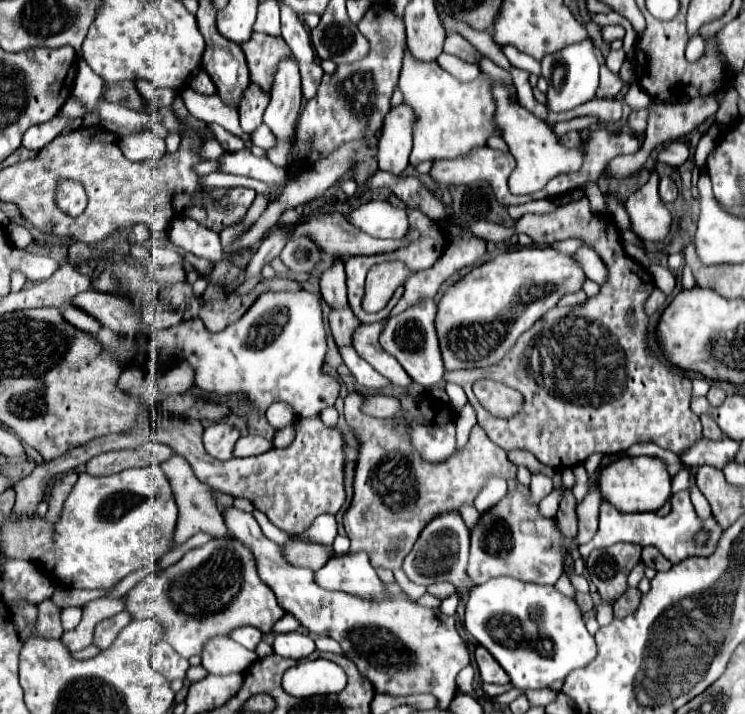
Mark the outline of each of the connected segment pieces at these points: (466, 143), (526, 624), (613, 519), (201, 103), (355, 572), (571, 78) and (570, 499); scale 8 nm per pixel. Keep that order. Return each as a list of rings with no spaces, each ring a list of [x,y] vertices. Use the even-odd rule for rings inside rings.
[[[404,46],[404,64],[398,86],[404,94],[404,102],[418,114],[418,124],[414,126],[414,148],[410,154],[412,166],[418,166],[424,160],[462,156],[476,146],[484,146],[490,134],[498,134],[492,124],[494,98],[486,74],[480,74],[476,80],[466,84],[458,82],[436,62],[418,62]]]
[[[506,576],[492,578],[470,590],[464,626],[496,658],[518,690],[552,686],[570,672],[588,666],[598,652],[576,600],[560,594],[554,586],[528,584]]]
[[[687,489],[672,496],[671,506],[670,514],[656,516],[654,512],[620,512],[614,506],[610,506],[610,502],[602,502],[602,506],[600,506],[600,526],[598,526],[596,536],[588,544],[582,544],[578,548],[582,558],[588,558],[594,548],[608,548],[608,546],[618,544],[618,542],[632,542],[632,544],[638,544],[638,546],[654,546],[672,564],[678,564],[678,562],[682,562],[690,556],[710,556],[716,550],[718,538],[722,536],[724,528],[721,528],[712,516],[706,520],[701,520],[696,516]],[[700,529],[710,530],[710,540],[708,540],[708,546],[704,546],[704,548],[696,548],[692,544],[694,532]]]
[[[186,88],[186,90],[182,92],[182,100],[184,100],[188,112],[190,112],[194,118],[198,118],[198,120],[202,120],[202,122],[206,122],[206,124],[218,124],[218,126],[222,126],[224,130],[228,130],[228,132],[232,132],[232,134],[236,134],[236,136],[242,136],[242,138],[246,140],[246,146],[252,144],[252,142],[250,142],[250,136],[244,134],[242,128],[240,128],[238,110],[226,106],[226,104],[220,100],[218,94],[204,96],[204,94],[198,94],[198,92]]]
[[[368,554],[334,556],[316,572],[316,582],[328,590],[342,590],[364,600],[382,600],[382,582],[370,566]]]
[[[590,40],[570,44],[554,54],[546,54],[546,58],[542,58],[542,76],[548,82],[548,108],[552,112],[566,112],[592,100],[598,88],[598,70],[600,64],[596,60],[594,44]]]
[[[564,492],[564,498],[562,498],[558,514],[556,514],[556,520],[558,520],[558,526],[562,528],[562,534],[566,534],[566,538],[570,536],[572,540],[576,540],[576,536],[578,536],[576,506],[578,506],[578,500],[574,498],[574,494]]]

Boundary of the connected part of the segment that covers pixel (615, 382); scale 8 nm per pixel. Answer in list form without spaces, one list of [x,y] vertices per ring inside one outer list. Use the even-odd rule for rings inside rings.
[[[586,198],[568,202],[558,206],[556,212],[550,214],[526,214],[516,222],[516,232],[524,232],[538,246],[548,246],[566,238],[580,238],[590,248],[594,248],[604,264],[608,266],[608,284],[600,288],[596,298],[588,298],[582,306],[574,308],[552,308],[544,318],[540,318],[530,330],[526,330],[516,346],[508,352],[508,356],[490,368],[478,370],[454,370],[446,372],[444,380],[460,384],[468,396],[468,402],[474,406],[478,414],[478,424],[486,430],[486,434],[504,450],[526,448],[532,452],[544,466],[554,470],[574,468],[590,454],[618,454],[626,452],[632,444],[638,442],[654,442],[666,450],[680,454],[688,446],[692,446],[698,438],[702,438],[700,418],[690,410],[692,382],[682,372],[666,366],[660,356],[650,350],[648,342],[648,316],[644,312],[644,304],[654,292],[656,284],[652,274],[640,266],[638,262],[626,256],[624,246],[620,242],[620,232],[614,222],[606,216],[598,216],[590,212],[590,204]],[[478,378],[492,378],[510,388],[516,388],[524,396],[522,410],[514,418],[496,418],[492,416],[474,396],[472,386]]]

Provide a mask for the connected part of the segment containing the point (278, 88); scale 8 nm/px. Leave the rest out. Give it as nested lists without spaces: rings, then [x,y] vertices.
[[[292,56],[280,60],[274,74],[270,104],[264,112],[264,122],[270,126],[276,138],[294,142],[294,128],[302,106],[302,76]]]

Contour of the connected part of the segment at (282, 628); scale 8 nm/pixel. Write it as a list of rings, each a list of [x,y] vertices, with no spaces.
[[[286,614],[282,620],[278,620],[278,624],[274,626],[274,632],[276,632],[276,634],[280,634],[280,632],[294,632],[294,630],[298,630],[298,628],[300,628],[298,620],[296,620],[292,614]]]

